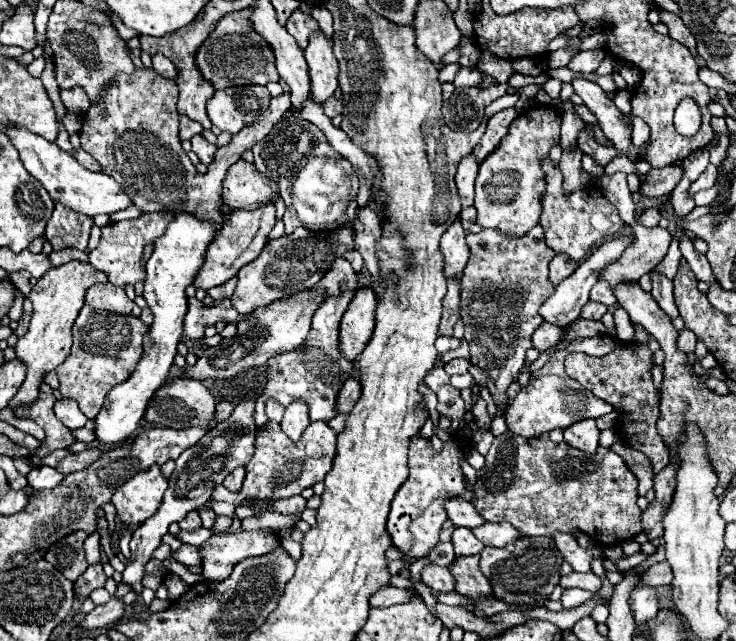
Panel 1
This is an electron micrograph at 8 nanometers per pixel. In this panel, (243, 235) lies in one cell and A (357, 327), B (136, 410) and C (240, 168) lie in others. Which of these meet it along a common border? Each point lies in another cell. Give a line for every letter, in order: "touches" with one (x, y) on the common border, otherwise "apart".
A: apart
B: touches (204, 255)
C: touches (249, 209)

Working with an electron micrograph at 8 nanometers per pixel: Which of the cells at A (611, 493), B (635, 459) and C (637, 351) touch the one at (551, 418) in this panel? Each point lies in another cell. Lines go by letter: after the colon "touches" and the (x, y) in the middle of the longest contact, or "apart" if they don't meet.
A: touches (524, 436)
B: apart
C: touches (580, 383)

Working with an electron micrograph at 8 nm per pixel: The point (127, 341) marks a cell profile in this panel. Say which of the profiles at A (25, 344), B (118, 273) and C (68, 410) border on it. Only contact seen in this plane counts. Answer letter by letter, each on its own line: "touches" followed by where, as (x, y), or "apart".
A: touches (72, 338)
B: apart
C: touches (78, 406)

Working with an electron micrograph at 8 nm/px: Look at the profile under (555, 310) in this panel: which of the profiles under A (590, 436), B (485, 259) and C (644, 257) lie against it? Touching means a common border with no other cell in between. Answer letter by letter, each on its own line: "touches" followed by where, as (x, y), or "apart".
A: apart
B: touches (543, 303)
C: touches (619, 257)

